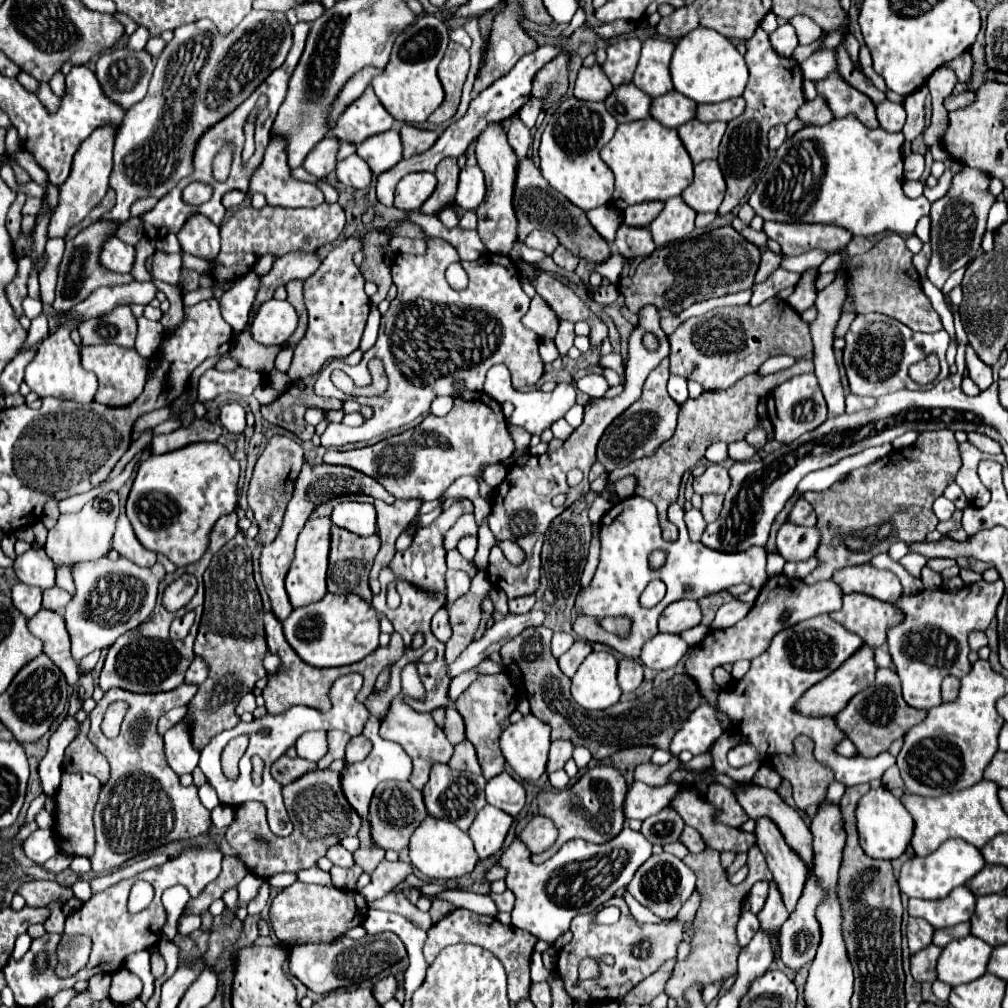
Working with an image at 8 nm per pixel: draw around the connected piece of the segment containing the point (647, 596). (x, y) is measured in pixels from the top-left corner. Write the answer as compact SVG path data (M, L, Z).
M661 580L651 581L640 596L640 604L651 608L657 605L665 596L666 586Z

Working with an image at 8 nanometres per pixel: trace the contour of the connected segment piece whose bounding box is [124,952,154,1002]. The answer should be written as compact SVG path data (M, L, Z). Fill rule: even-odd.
M148 952L132 954L132 956L126 958L124 966L144 982L144 990L140 994L140 1000L148 1002L152 994L154 994L154 976L150 972L150 954Z

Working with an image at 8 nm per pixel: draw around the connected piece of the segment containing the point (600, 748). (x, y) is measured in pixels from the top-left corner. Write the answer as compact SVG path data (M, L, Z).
M546 626L528 628L510 642L506 642L500 648L500 654L506 664L510 664L512 660L518 662L524 676L532 714L552 728L552 740L572 740L574 746L588 748L592 758L596 760L610 758L618 750L634 746L670 750L672 736L682 728L684 720L688 720L692 710L696 710L698 704L704 700L696 680L692 680L692 676L688 676L686 672L678 672L670 680L662 682L662 686L652 688L634 702L618 702L608 710L588 712L572 700L570 678L564 676L558 668L558 660L552 656L550 642L552 630L548 630Z

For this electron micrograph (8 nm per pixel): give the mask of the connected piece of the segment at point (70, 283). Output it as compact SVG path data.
M98 220L92 226L84 228L76 238L66 240L66 250L64 250L64 258L60 262L60 270L58 270L58 286L56 286L56 300L54 300L54 310L68 310L74 308L76 304L80 304L80 300L86 300L96 288L100 286L116 286L116 284L128 284L134 278L130 274L118 274L118 272L108 272L102 264L100 264L100 252L104 250L104 242L108 240L108 236L114 236L120 224L112 222L112 220Z

